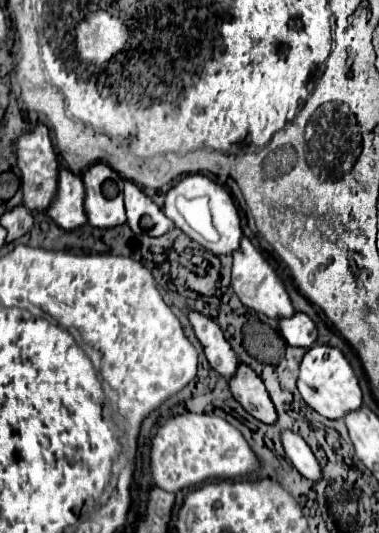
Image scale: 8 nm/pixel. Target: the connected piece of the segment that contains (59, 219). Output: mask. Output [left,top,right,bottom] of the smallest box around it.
[45,168,87,230]

